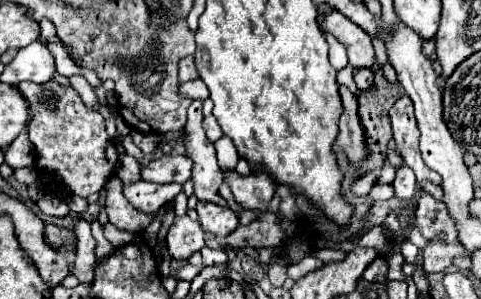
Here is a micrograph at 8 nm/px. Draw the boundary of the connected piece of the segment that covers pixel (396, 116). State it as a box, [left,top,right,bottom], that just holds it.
[389,95,441,185]

